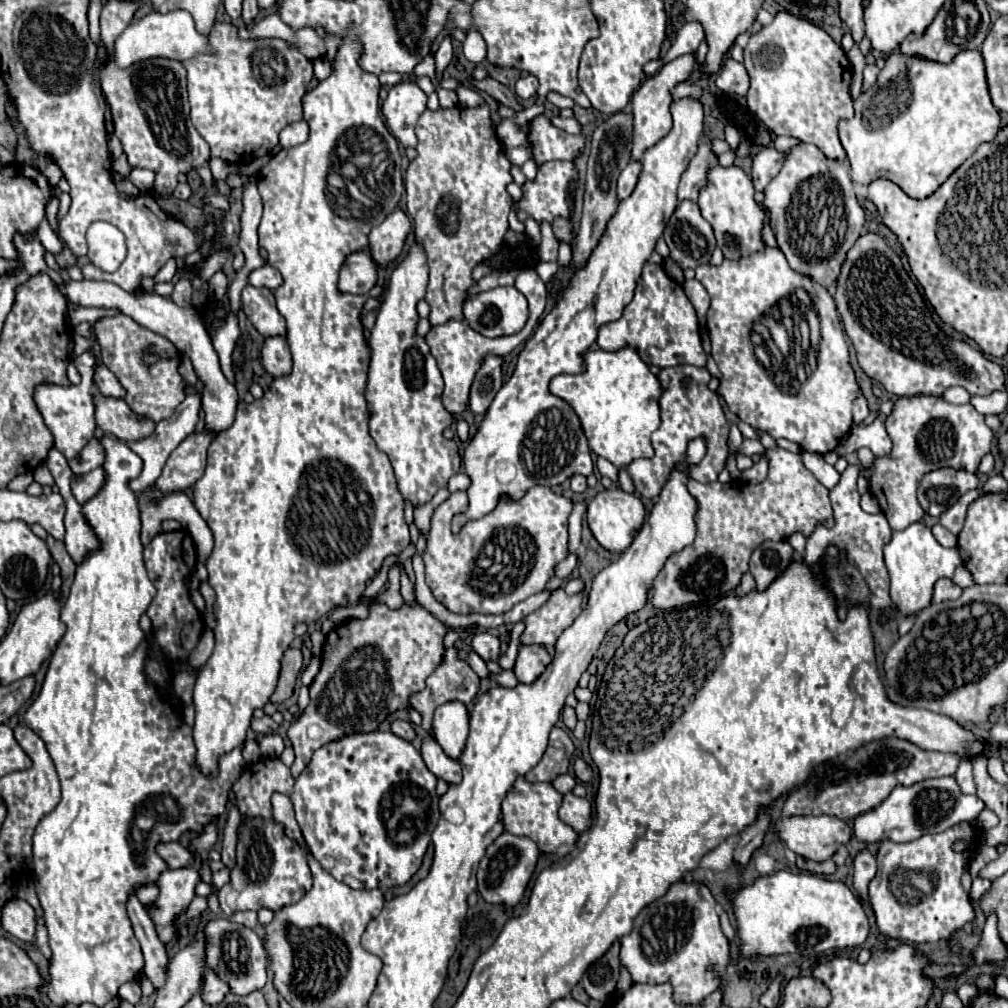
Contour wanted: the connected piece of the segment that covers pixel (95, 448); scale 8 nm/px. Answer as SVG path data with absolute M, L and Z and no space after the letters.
M98 434L80 452L78 460L70 460L70 468L76 476L82 476L82 474L94 470L96 466L100 466L102 462L104 462L104 446L102 446L102 436Z

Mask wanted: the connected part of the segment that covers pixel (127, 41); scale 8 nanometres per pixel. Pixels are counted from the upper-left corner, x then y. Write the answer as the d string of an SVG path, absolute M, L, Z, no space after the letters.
M176 10L168 14L158 14L150 12L138 20L134 20L116 40L110 58L120 66L128 68L138 60L148 60L148 58L170 58L170 60L188 60L196 56L198 52L210 52L208 38L198 34L194 28L194 20L190 12L186 10Z

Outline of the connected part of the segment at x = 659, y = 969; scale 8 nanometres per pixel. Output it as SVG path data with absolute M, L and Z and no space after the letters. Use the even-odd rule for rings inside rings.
M678 880L670 890L642 908L634 918L634 928L622 938L620 960L634 982L670 982L678 1002L696 1004L720 984L720 974L730 960L730 944L716 916L716 898L702 882Z

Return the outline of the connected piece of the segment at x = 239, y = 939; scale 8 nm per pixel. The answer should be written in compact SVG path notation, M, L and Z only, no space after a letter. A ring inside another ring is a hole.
M220 916L218 920L214 920L206 926L206 936L208 936L208 942L210 942L208 948L206 948L208 968L216 970L228 982L230 992L250 994L252 990L260 990L266 984L268 956L266 956L260 932L250 930L242 924L234 924L228 918Z

